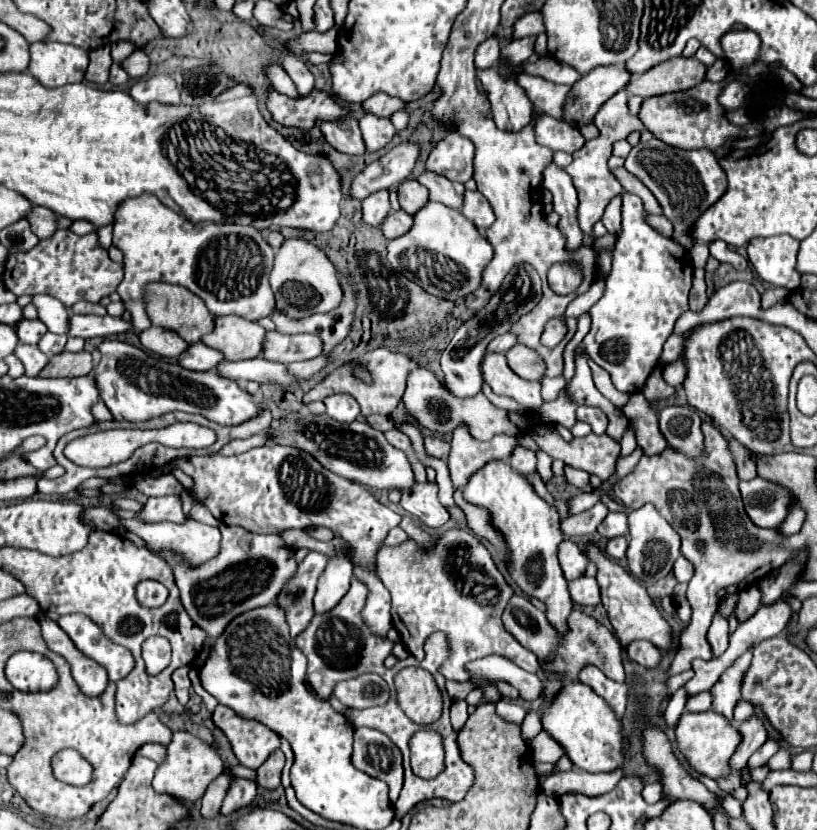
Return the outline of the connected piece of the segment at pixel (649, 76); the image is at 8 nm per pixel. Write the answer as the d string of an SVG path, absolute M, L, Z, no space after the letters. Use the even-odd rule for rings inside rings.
M678 57L670 59L666 63L660 63L658 67L652 67L646 71L646 75L640 75L626 87L630 95L640 95L642 99L674 93L674 91L686 91L702 83L706 77L706 67L698 63L698 59L690 57Z

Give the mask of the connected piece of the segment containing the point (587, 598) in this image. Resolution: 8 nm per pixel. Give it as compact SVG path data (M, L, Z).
M584 577L584 579L576 579L568 583L572 601L578 605L590 605L596 607L600 605L600 587L598 581L594 577Z

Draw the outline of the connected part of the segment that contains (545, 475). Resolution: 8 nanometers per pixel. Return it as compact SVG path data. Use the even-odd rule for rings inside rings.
M540 451L536 457L538 457L538 473L540 473L542 481L548 483L552 479L552 457L546 453L540 453Z

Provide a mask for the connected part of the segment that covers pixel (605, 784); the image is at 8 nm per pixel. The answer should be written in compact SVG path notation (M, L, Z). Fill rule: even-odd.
M579 768L544 777L542 791L546 795L562 797L566 793L582 793L582 795L604 795L622 779L622 771L592 775Z

